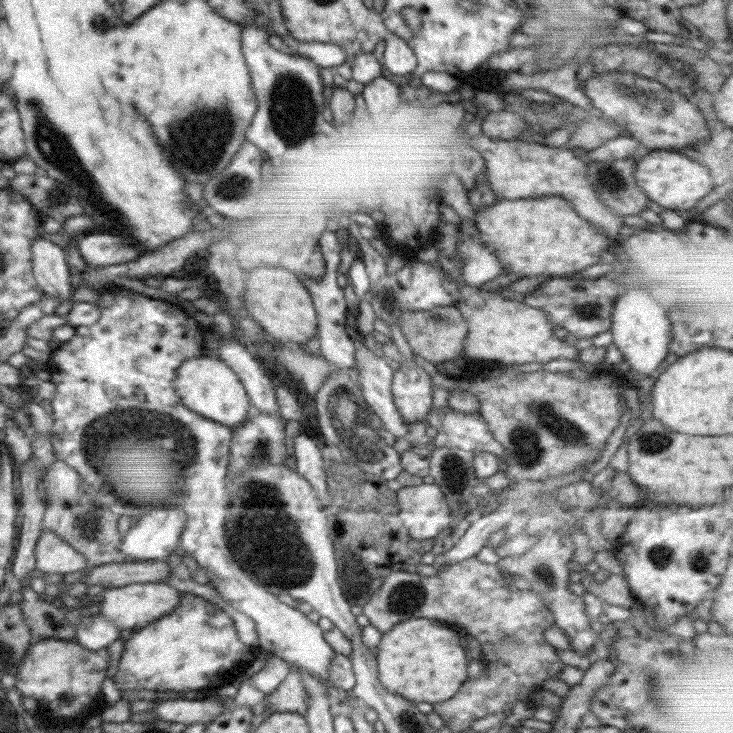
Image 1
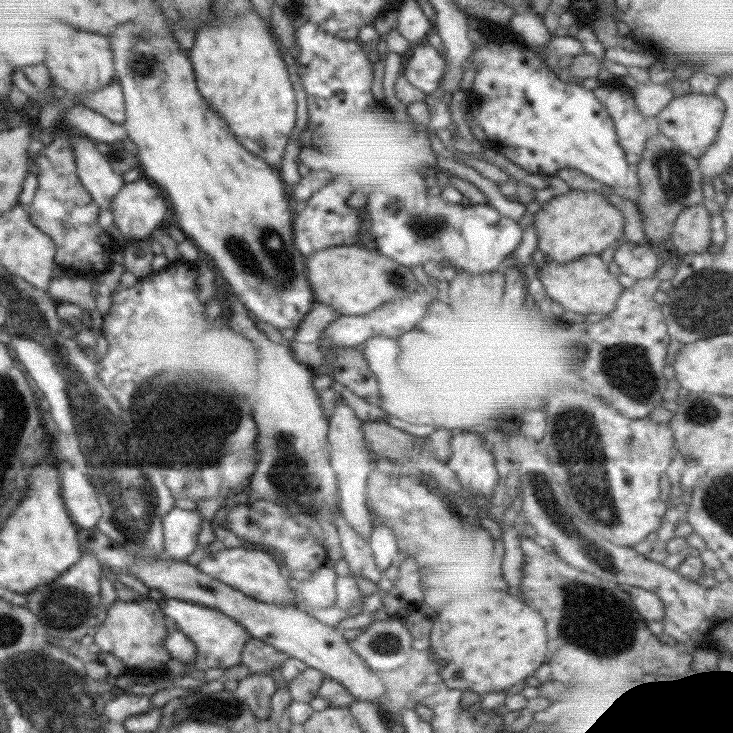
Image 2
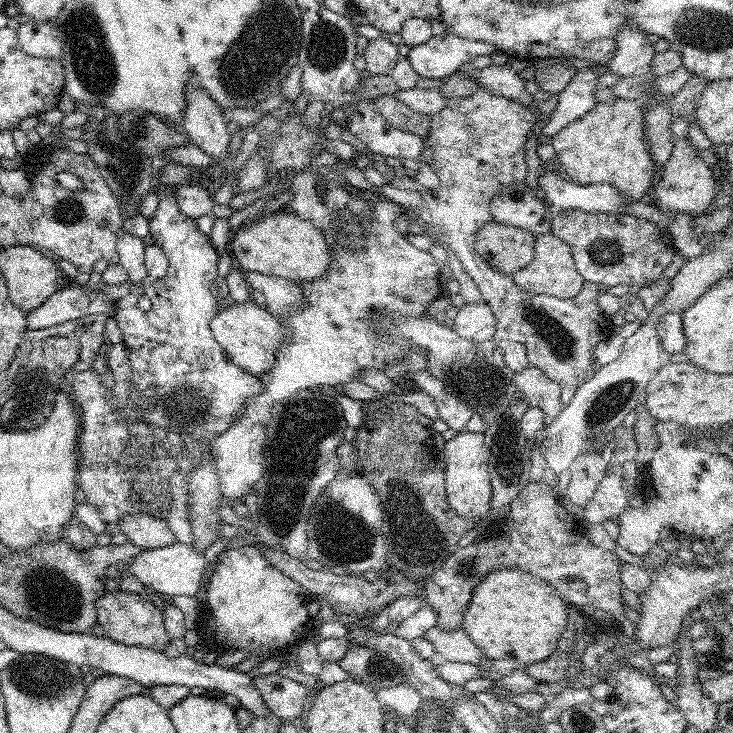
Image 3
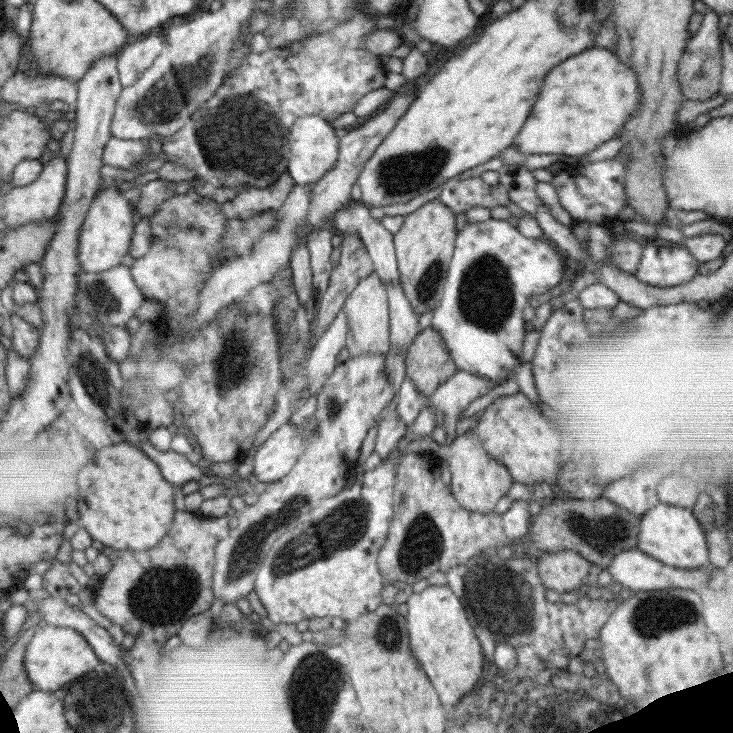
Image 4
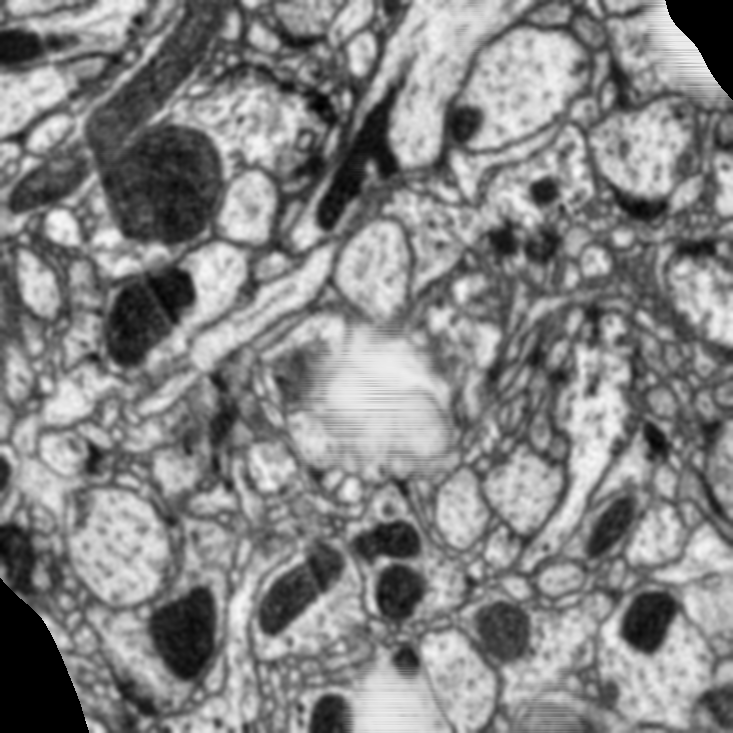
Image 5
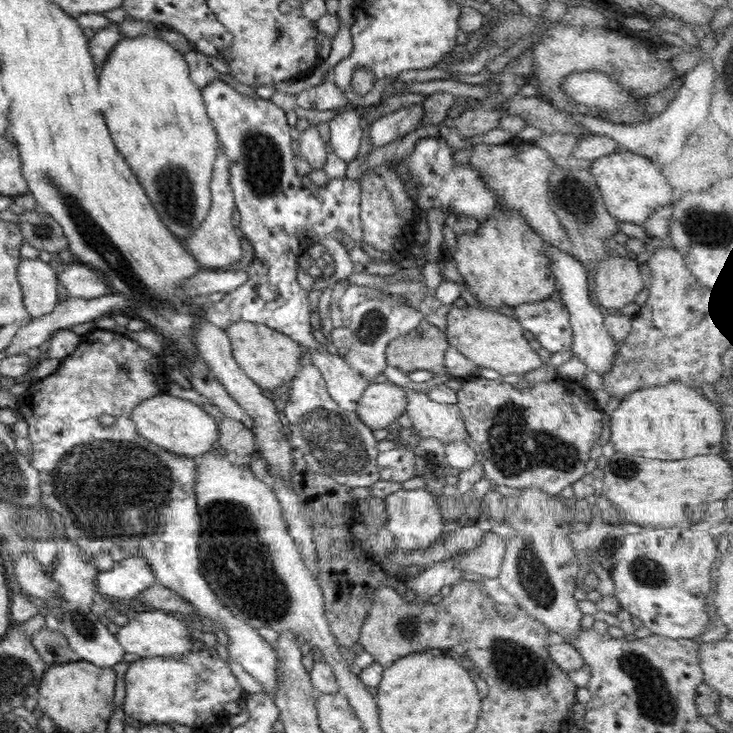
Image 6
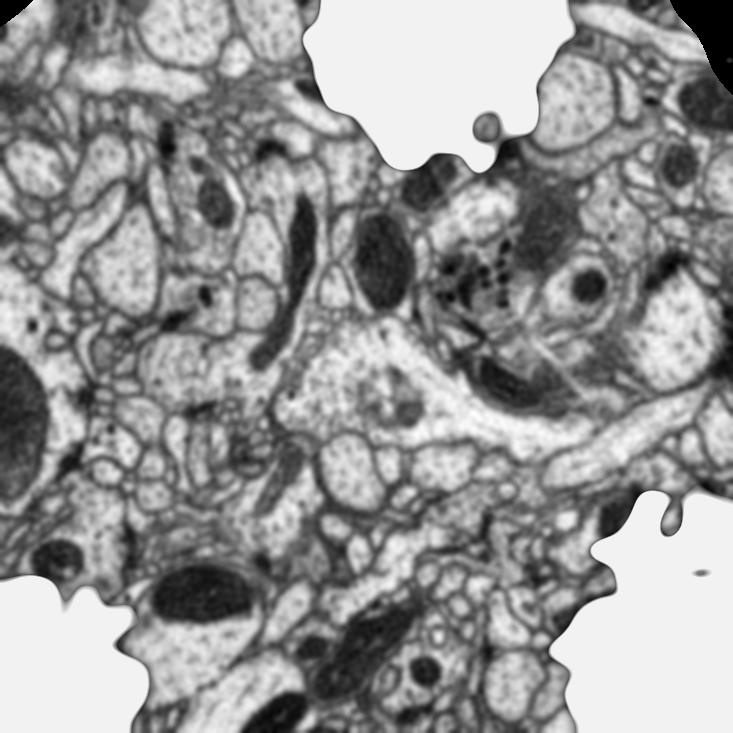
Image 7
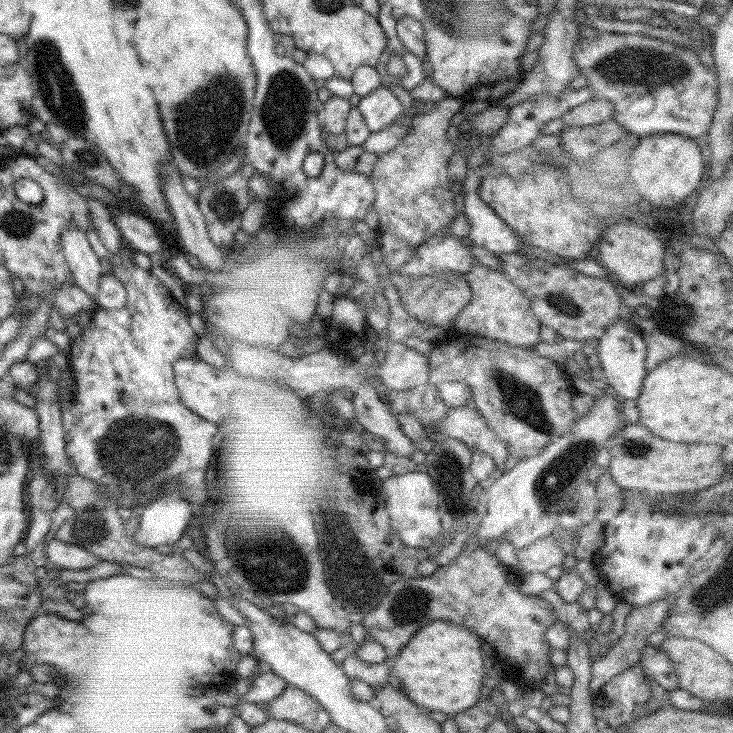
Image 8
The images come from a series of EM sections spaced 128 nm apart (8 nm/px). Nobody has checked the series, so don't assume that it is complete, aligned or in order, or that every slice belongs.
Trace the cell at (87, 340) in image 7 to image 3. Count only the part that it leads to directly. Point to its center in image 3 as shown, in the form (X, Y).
(576, 100)

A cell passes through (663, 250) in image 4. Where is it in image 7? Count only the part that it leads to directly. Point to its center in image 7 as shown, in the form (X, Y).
(105, 437)

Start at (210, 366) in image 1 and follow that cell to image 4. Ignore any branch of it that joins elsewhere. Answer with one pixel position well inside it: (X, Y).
(313, 145)

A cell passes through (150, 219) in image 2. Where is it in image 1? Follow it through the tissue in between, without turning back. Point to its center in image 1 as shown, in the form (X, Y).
(100, 250)

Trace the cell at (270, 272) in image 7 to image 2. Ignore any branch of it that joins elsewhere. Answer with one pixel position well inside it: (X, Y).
(582, 287)

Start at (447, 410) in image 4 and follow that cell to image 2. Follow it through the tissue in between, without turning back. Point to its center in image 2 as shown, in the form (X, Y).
(515, 289)

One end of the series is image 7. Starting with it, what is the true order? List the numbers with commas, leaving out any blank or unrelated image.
7, 3, 8, 1, 6, 5, 2, 4

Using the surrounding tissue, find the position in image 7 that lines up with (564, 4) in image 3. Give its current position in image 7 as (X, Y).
(25, 372)

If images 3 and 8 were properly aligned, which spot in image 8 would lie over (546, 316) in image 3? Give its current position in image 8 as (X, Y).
(493, 358)

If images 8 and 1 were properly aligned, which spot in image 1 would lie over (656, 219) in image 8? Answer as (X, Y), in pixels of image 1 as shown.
(675, 216)

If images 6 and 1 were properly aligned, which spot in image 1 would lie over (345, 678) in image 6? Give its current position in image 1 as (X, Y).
(349, 633)

